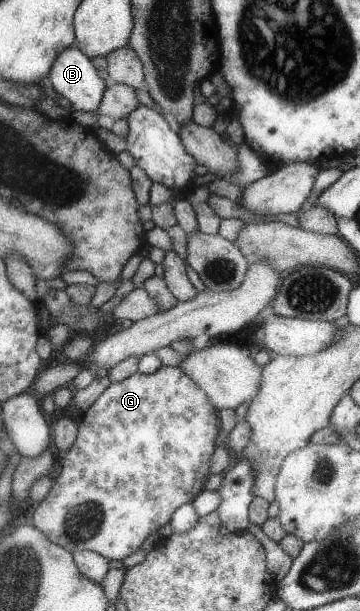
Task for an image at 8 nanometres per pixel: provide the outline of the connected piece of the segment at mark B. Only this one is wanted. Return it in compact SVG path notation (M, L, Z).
M75 43L57 54L55 61L52 63L52 68L47 74L46 82L52 86L56 94L69 102L71 112L77 110L81 110L81 112L95 111L100 105L100 101L103 100L104 90L107 88L107 85L99 78L97 70L93 68L92 61L81 54Z

